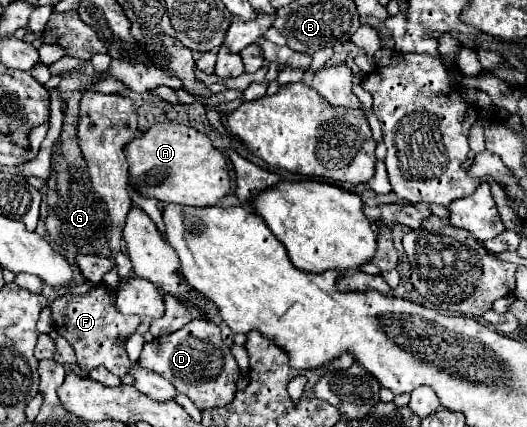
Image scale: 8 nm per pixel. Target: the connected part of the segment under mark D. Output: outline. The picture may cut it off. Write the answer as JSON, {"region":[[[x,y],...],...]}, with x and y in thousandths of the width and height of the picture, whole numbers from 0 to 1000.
{"region":[[[366,747],[355,766],[343,766],[324,785],[290,794],[287,803],[275,803],[264,850],[275,864],[306,874],[317,892],[332,902],[340,920],[351,920],[381,963],[438,944],[450,916],[454,855],[438,831],[435,813],[423,803],[416,766],[389,747]]]}

